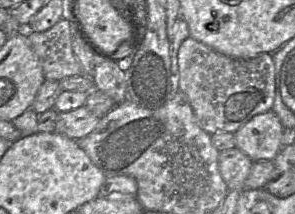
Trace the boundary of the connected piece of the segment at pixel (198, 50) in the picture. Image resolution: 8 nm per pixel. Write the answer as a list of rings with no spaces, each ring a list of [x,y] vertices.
[[[188,37],[179,48],[177,61],[176,89],[186,97],[198,125],[208,134],[235,133],[254,116],[272,109],[276,90],[276,74],[272,53],[262,53],[252,59],[233,58],[219,53],[192,37]]]

